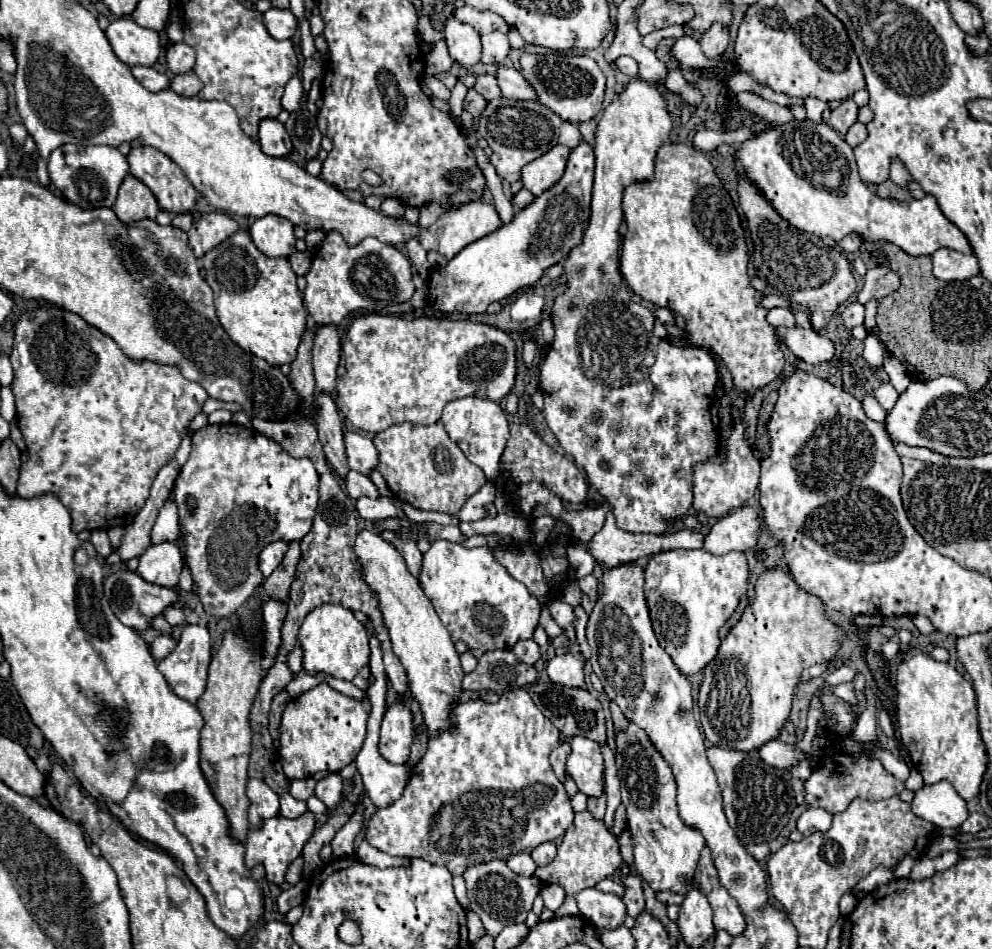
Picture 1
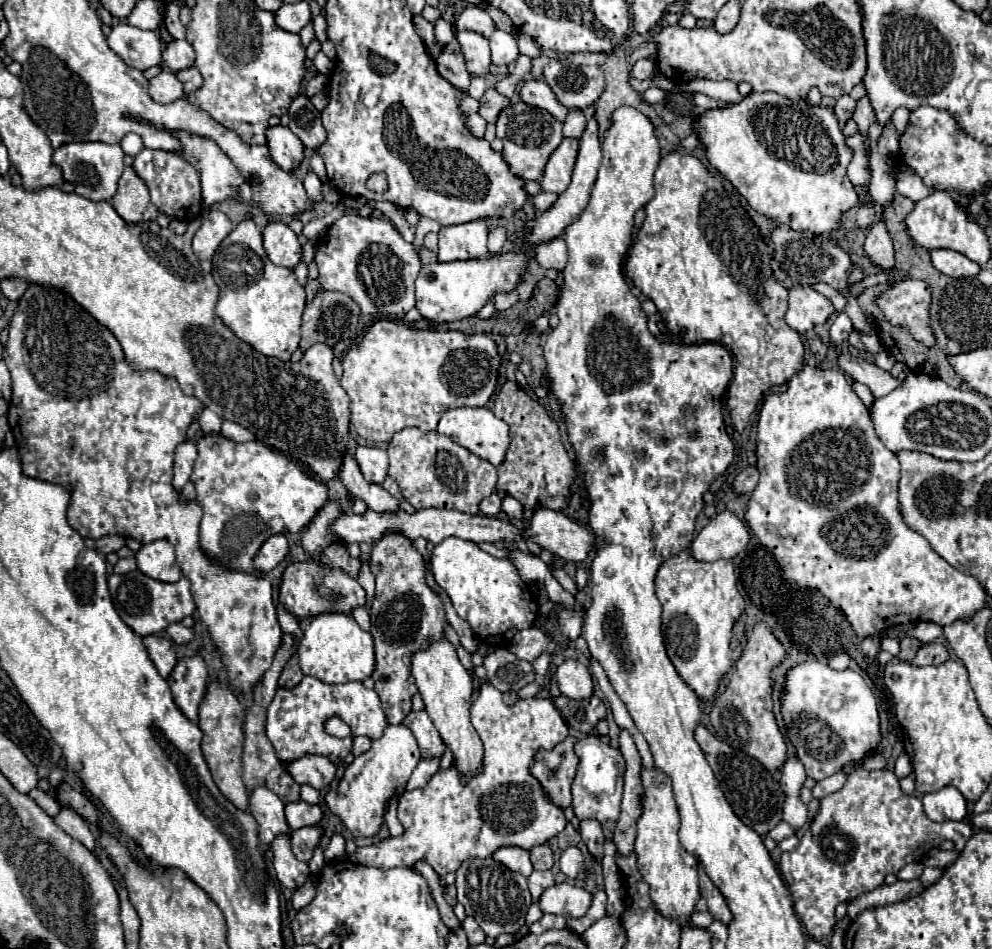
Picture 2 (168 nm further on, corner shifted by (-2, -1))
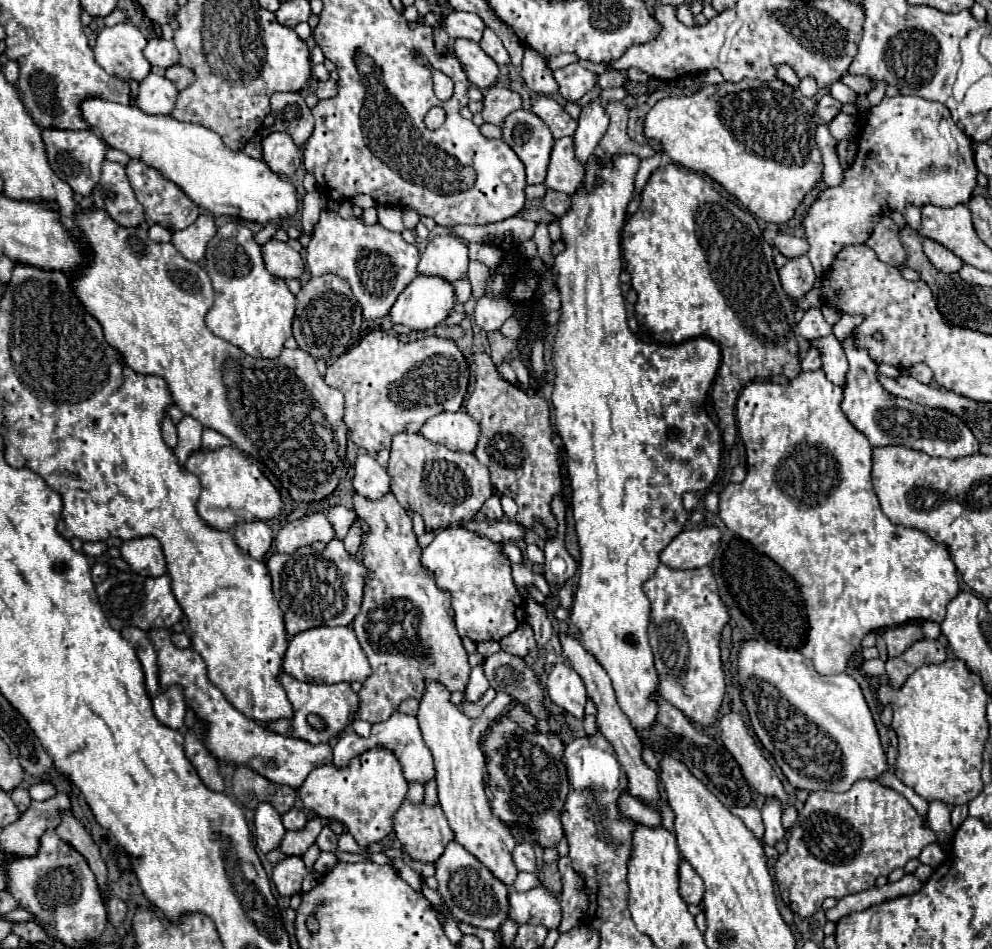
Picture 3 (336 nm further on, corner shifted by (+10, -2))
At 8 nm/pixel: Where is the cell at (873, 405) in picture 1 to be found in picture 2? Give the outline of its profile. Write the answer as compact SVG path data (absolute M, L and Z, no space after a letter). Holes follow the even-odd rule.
M854 382L854 384L852 384L852 388L854 388L854 392L858 394L858 398L862 400L862 404L866 404L866 408L870 408L870 404L874 404L874 396L872 396L872 392L870 392L870 388L868 388L868 386Z

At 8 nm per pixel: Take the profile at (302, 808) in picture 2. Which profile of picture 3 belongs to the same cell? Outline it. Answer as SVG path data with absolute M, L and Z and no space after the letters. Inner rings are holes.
M292 809L292 811L288 811L288 813L282 815L282 823L284 823L284 827L286 827L286 829L292 829L292 831L300 831L300 829L304 829L306 821L308 821L306 815L304 815L302 811L298 811L298 809Z

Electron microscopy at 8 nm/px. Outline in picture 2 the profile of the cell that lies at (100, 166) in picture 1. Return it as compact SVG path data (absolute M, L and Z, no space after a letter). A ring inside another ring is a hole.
M74 142L64 144L54 152L52 162L62 170L62 178L70 182L78 196L100 202L112 200L118 180L124 170L124 152L120 144L104 144L104 142Z

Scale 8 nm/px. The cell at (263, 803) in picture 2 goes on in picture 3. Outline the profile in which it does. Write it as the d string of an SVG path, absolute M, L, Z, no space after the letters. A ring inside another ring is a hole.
M260 803L256 811L256 843L262 853L270 853L280 847L286 829L280 815L270 803Z

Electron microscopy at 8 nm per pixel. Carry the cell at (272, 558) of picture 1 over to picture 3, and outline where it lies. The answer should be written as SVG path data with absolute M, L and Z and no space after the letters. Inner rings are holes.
M250 521L238 523L234 527L236 543L242 551L252 555L254 559L264 559L272 547L272 529L264 521Z

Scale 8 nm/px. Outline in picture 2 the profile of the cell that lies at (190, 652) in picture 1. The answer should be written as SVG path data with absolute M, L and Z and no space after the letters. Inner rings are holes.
M200 654L186 656L178 660L174 670L170 672L168 684L178 708L192 720L198 722L198 704L204 698L208 680L208 668Z

